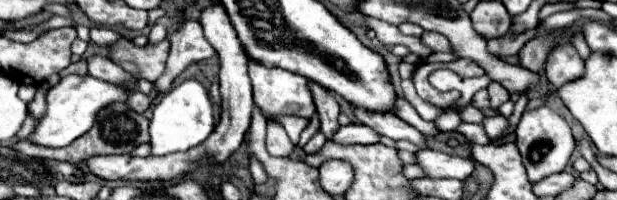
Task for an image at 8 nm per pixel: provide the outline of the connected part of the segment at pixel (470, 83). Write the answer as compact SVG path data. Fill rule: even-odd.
M457 76L457 84L459 84L459 92L461 92L461 98L449 106L449 108L455 108L455 110L461 110L463 106L469 104L469 98L473 98L473 94L479 90L479 88L485 88L491 80L487 76L481 76L481 78L459 78Z

